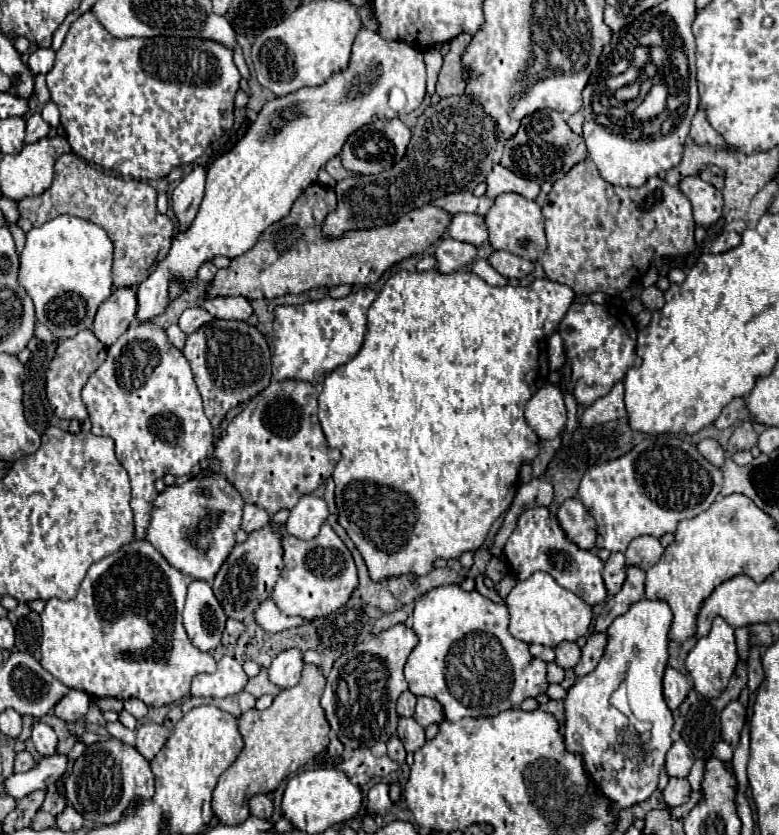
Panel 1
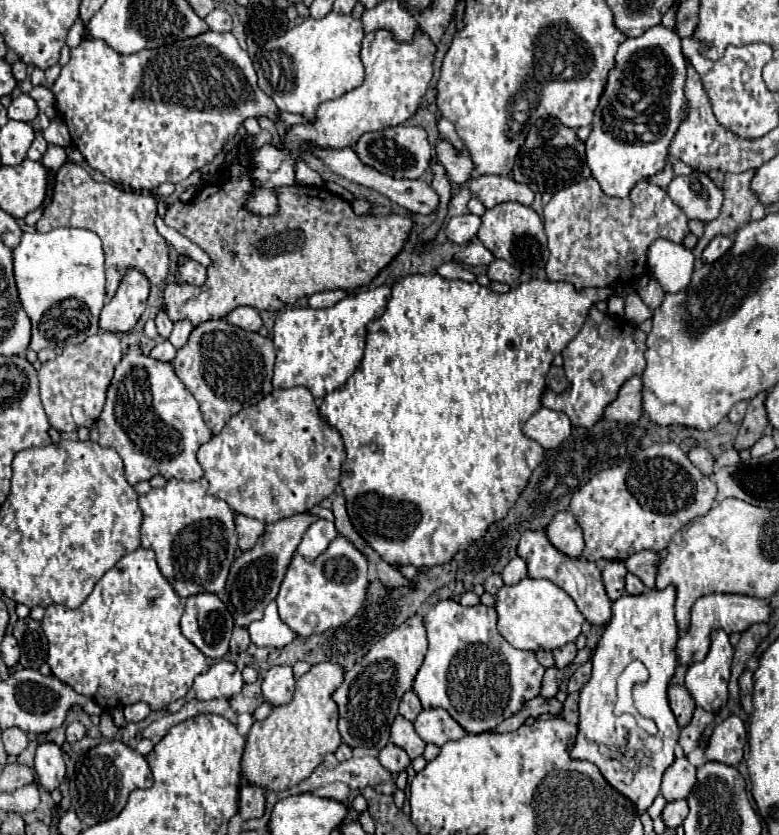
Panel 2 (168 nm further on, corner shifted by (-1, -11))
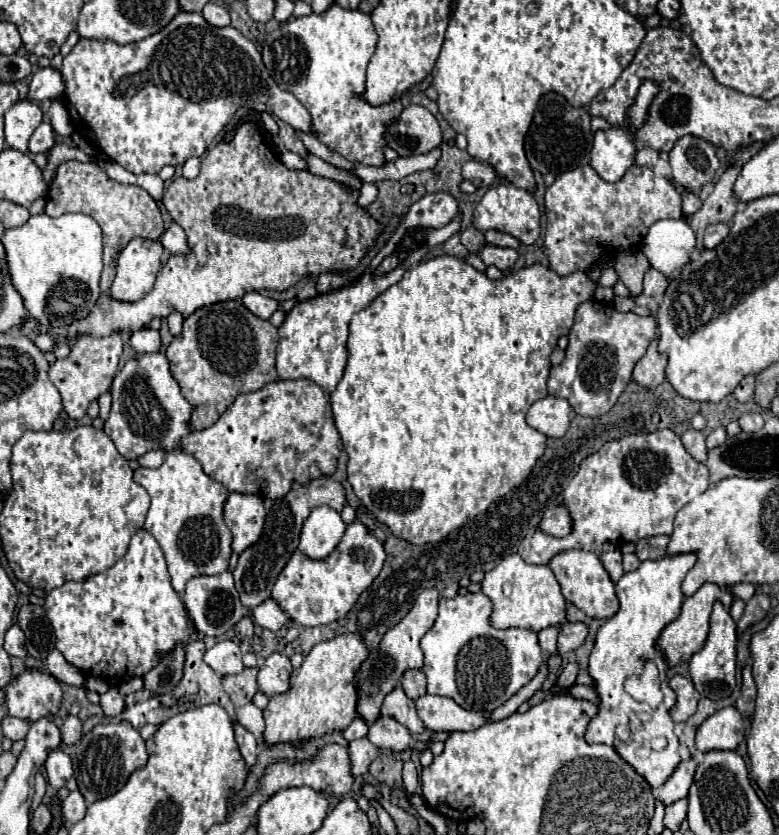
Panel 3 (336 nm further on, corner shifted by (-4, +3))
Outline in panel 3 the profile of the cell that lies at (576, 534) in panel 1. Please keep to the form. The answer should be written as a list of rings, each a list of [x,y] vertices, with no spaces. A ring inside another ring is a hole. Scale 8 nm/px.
[[[564,504],[550,508],[540,522],[540,530],[544,530],[550,536],[556,536],[556,538],[568,536],[572,532],[572,516],[570,516],[568,508]]]

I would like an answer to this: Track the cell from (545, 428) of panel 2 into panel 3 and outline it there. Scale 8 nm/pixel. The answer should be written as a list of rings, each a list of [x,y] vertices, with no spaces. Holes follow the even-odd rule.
[[[546,396],[534,402],[526,414],[526,422],[548,438],[560,438],[570,426],[572,406],[564,398]]]

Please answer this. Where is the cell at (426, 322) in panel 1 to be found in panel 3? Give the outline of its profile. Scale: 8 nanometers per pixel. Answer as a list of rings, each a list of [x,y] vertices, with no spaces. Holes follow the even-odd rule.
[[[436,256],[436,258],[430,258],[430,260],[422,260],[422,262],[418,262],[416,266],[408,268],[408,270],[404,272],[404,278],[402,278],[398,284],[390,286],[390,288],[388,288],[386,292],[382,292],[368,308],[364,308],[360,314],[356,314],[356,316],[352,318],[352,322],[350,322],[350,336],[348,336],[348,352],[350,352],[350,356],[348,356],[348,364],[346,364],[346,370],[344,370],[342,380],[338,382],[338,386],[334,388],[334,392],[330,394],[330,404],[332,404],[332,410],[334,410],[336,428],[338,428],[338,432],[340,432],[344,450],[346,450],[346,454],[348,454],[348,482],[352,484],[354,494],[356,494],[358,500],[366,506],[366,510],[368,510],[380,524],[388,526],[390,532],[392,532],[396,538],[402,538],[402,540],[406,540],[406,542],[410,542],[410,544],[432,544],[432,542],[444,540],[450,532],[454,532],[456,528],[460,528],[462,524],[466,524],[468,520],[472,520],[474,516],[486,512],[490,504],[494,504],[500,496],[504,496],[504,494],[508,494],[512,488],[516,488],[516,486],[530,474],[530,470],[534,468],[536,460],[544,454],[544,448],[546,448],[546,436],[544,436],[542,432],[534,430],[532,426],[528,426],[526,420],[524,420],[524,416],[526,416],[528,408],[530,408],[536,400],[540,400],[540,398],[544,398],[544,396],[548,394],[548,392],[546,392],[546,380],[548,380],[548,372],[550,372],[550,354],[552,354],[552,350],[556,348],[558,338],[560,338],[560,336],[566,336],[566,334],[570,332],[570,328],[572,328],[572,324],[574,324],[576,308],[578,308],[582,302],[590,300],[596,288],[614,286],[616,282],[618,282],[618,274],[616,274],[614,268],[604,268],[602,274],[600,274],[600,278],[598,278],[598,280],[592,280],[592,278],[588,276],[588,272],[574,272],[574,274],[570,274],[570,276],[558,276],[552,268],[542,266],[542,264],[532,264],[532,266],[520,268],[520,270],[516,270],[516,272],[512,272],[512,274],[500,278],[500,280],[490,280],[484,272],[478,272],[476,268],[472,268],[470,264],[466,264],[466,262],[460,260],[460,258],[454,258],[454,256]]]

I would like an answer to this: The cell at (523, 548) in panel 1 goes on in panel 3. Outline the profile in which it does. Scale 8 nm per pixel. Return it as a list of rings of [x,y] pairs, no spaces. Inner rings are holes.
[[[584,550],[558,552],[550,558],[548,566],[556,574],[566,602],[584,610],[586,616],[590,616],[590,618],[610,618],[618,612],[618,598],[614,594],[614,582],[610,580],[608,572],[604,570],[600,558],[594,552],[584,552]]]

